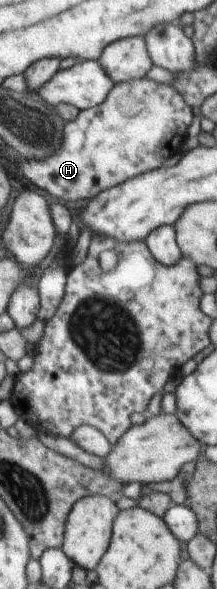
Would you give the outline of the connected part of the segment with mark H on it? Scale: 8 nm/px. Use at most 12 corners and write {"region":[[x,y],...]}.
{"region":[[147,77],[65,122],[61,147],[20,169],[88,201],[158,169],[191,107]]}

